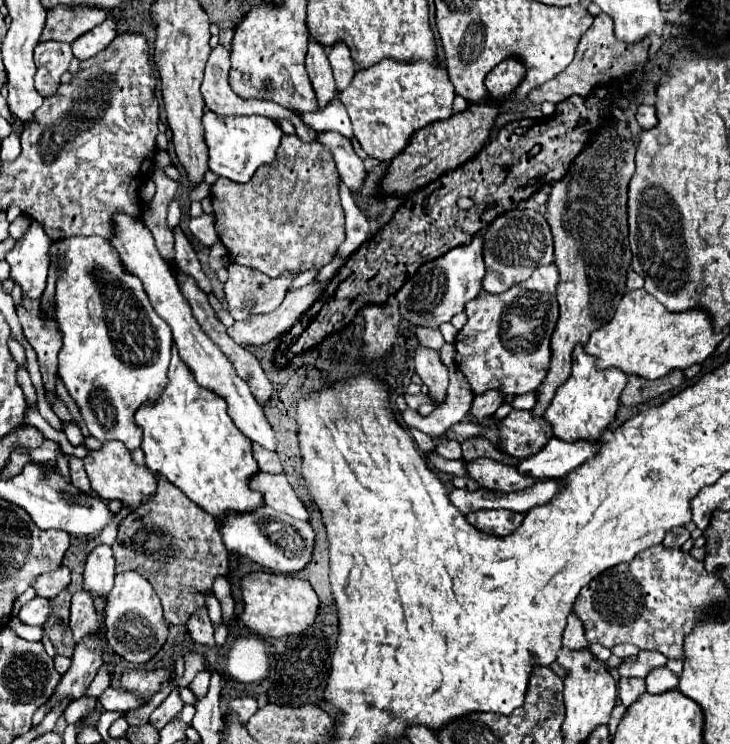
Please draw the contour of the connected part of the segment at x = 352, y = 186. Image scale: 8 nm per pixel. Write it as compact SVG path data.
M319 132L317 140L331 152L337 164L339 176L349 186L349 190L357 192L365 178L365 166L363 166L363 160L355 154L351 140L339 132Z

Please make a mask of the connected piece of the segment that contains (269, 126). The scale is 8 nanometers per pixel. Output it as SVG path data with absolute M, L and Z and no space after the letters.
M207 110L203 114L203 128L205 128L205 142L209 146L209 168L217 176L225 176L235 182L249 182L259 166L271 164L275 160L279 142L283 138L283 130L279 128L279 124L267 116L227 116L227 118L223 118L217 114L209 114L209 110Z

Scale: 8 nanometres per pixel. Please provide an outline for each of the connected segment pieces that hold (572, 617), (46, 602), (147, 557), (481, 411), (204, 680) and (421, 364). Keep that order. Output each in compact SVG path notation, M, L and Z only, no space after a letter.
M575 612L569 614L567 618L567 628L565 628L565 634L563 634L563 646L571 648L571 650L579 650L583 646L587 646L587 638L585 638L585 628L583 628L583 622L579 620L579 616Z
M35 596L33 600L29 600L29 602L19 610L19 618L21 618L25 624L43 626L43 622L47 620L49 610L51 610L51 600L49 600L49 598Z
M159 476L157 492L119 524L113 556L117 572L135 570L153 584L169 624L185 624L189 620L195 608L203 604L203 594L211 590L213 578L227 574L229 562L215 518L199 510L177 486Z
M487 390L487 394L475 396L475 400L471 404L471 414L475 418L491 416L503 404L503 400L505 400L505 394L499 394L499 390Z
M207 670L199 672L199 674L195 676L195 680L191 682L191 686L189 686L189 688L195 692L195 696L203 698L203 694L205 694L205 692L207 692L207 688L209 688L209 672L207 672Z
M417 346L415 350L415 372L421 376L423 384L435 400L445 400L447 390L447 366L439 358L439 350Z

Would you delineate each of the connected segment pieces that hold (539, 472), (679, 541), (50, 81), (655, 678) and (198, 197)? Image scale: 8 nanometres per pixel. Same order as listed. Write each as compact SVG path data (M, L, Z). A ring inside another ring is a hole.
M551 438L539 454L533 454L517 466L521 474L531 474L537 480L543 478L563 478L571 470L579 468L583 462L595 458L601 450L601 442L563 442L561 438Z
M675 528L675 530L667 532L667 536L663 540L663 546L665 548L681 548L689 538L691 538L691 534L689 534L687 528Z
M41 42L35 48L35 88L41 96L55 94L59 86L59 78L63 72L67 72L69 62L73 60L71 44L67 42Z
M661 666L659 670L651 670L651 674L645 678L645 682L647 682L647 692L661 694L661 692L677 688L679 676L675 676L667 666Z
M205 182L200 183L194 188L189 188L188 190L190 200L194 201L202 201L205 197L207 197L210 193L210 186Z

